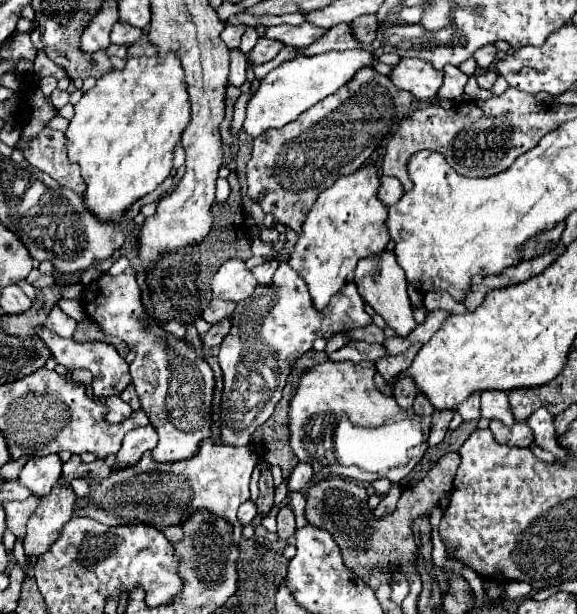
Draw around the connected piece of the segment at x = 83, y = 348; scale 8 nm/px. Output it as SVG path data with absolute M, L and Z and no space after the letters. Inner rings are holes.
M38 328L38 336L50 346L52 356L56 358L56 362L60 366L64 366L68 372L80 370L80 368L88 368L94 376L92 380L92 390L96 398L108 398L108 396L120 396L122 390L130 384L130 370L128 370L128 362L118 354L118 350L112 344L106 342L76 342L72 338L60 338L58 334L54 334L48 328Z

